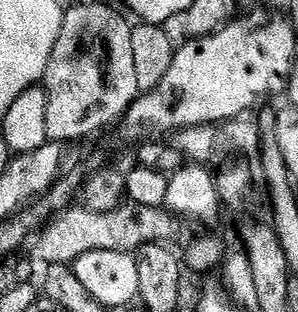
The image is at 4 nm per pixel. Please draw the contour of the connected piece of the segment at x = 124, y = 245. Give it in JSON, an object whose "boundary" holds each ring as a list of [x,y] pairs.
{"boundary":[[[132,202],[122,204],[111,214],[95,214],[86,208],[73,206],[60,213],[53,222],[54,224],[46,232],[38,231],[37,241],[35,241],[36,236],[32,241],[32,244],[34,243],[32,255],[38,261],[41,259],[42,265],[45,266],[51,264],[72,266],[76,260],[83,258],[83,254],[91,254],[95,250],[115,250],[135,254],[148,244],[176,241],[175,238],[180,234],[182,224],[182,221],[166,207],[152,208]]]}

